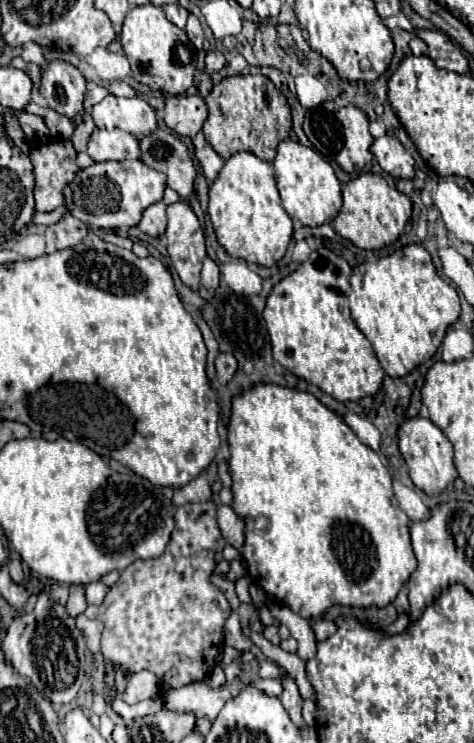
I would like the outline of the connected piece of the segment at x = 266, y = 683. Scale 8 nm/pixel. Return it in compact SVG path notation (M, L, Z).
M258 679L256 687L258 687L262 693L270 695L270 697L278 697L278 695L282 693L282 685L280 685L278 679Z

